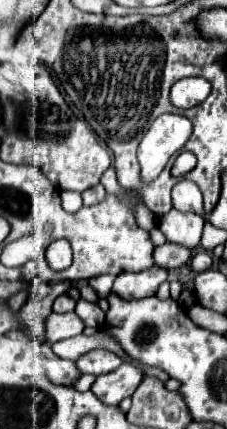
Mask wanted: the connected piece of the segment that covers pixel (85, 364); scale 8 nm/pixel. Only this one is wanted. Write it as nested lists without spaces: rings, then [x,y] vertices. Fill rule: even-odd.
[[[92,349],[88,353],[84,353],[78,361],[76,367],[80,369],[80,373],[90,373],[90,375],[106,375],[110,371],[116,371],[124,361],[106,349]]]

